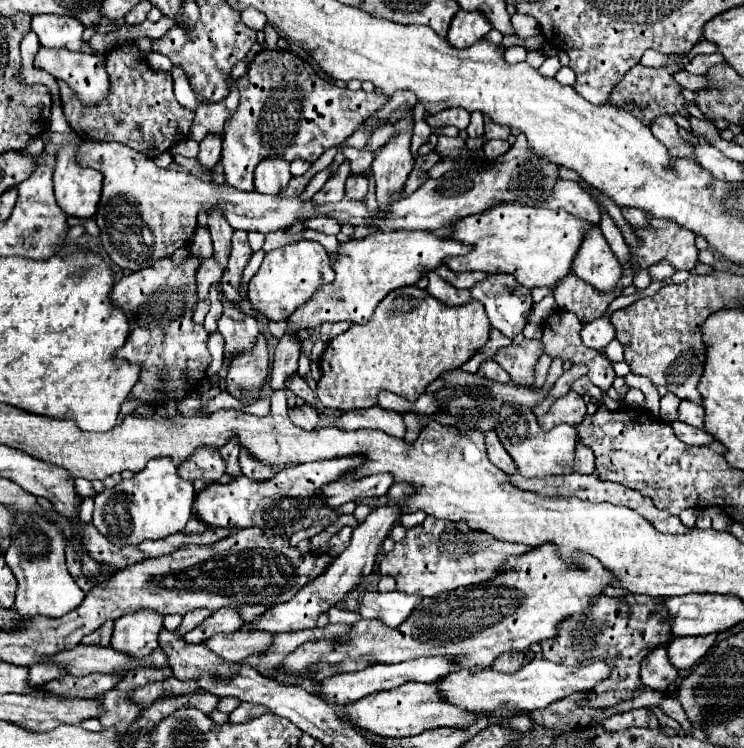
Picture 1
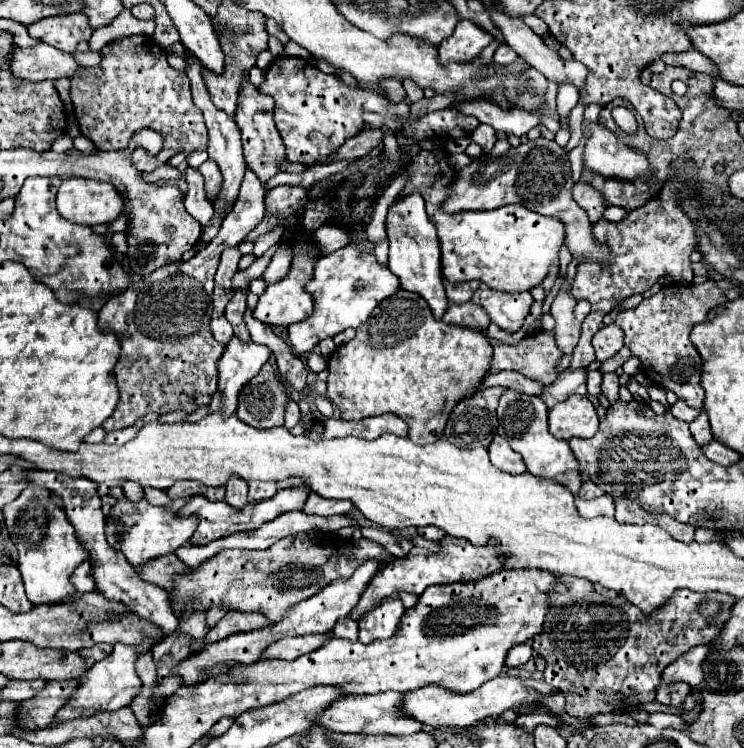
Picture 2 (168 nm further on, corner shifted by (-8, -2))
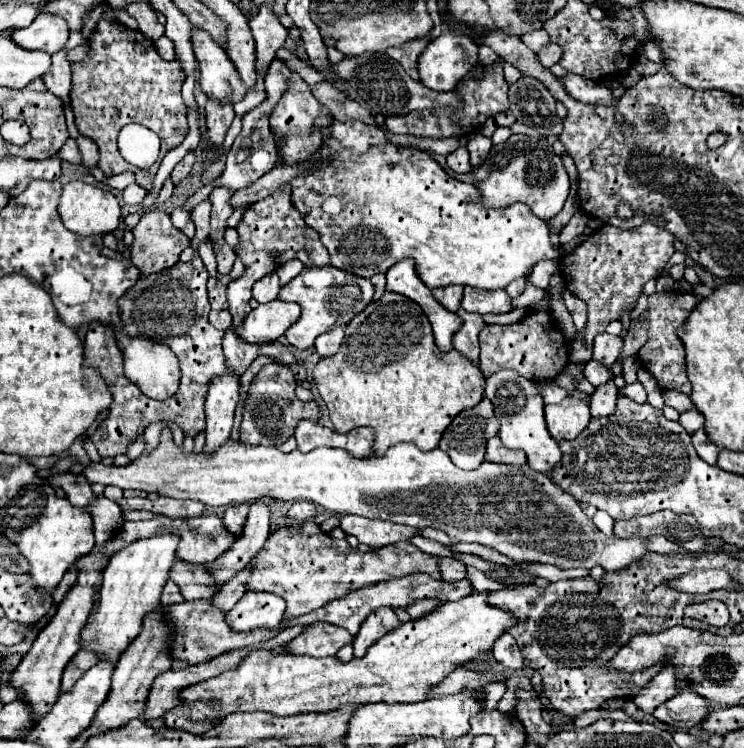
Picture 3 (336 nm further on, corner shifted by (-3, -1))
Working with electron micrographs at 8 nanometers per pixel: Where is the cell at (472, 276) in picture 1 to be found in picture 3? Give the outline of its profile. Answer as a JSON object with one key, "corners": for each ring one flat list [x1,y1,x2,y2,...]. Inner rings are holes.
{"corners":[[447,285,447,287,437,287,433,291,433,297,451,313,455,313,461,305,461,297,463,297,463,285]]}

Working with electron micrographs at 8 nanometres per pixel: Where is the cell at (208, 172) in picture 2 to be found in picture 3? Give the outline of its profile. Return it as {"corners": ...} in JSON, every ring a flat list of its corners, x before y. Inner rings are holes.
{"corners":[[209,199,201,201,201,203,195,205,193,211,191,211,191,217,193,217,195,227,197,227,195,237,191,239,191,247,193,247,193,249,197,249,199,241,203,241,203,239,209,237,209,213,211,213,211,201,209,201]]}

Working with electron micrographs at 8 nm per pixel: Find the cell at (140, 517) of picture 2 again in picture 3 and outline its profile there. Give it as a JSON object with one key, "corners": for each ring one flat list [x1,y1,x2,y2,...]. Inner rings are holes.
{"corners":[[155,535,149,539,131,541,125,549,111,555,105,571,103,571,103,587,99,611,95,617,83,627,81,641,83,647,93,651,99,659,117,661,119,655,127,649,129,641,141,631,143,617,157,609,159,597,165,581,169,579,171,563,175,561,175,549,179,545,179,535]]}

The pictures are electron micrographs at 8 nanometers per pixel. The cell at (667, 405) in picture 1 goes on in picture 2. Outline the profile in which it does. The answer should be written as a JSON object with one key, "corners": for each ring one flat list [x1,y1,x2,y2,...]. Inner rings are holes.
{"corners":[[678,400,678,402,670,408,670,412,672,412,676,418,684,420,684,422,692,422,692,420,702,412,702,410,698,410,698,408,690,408,686,402]]}

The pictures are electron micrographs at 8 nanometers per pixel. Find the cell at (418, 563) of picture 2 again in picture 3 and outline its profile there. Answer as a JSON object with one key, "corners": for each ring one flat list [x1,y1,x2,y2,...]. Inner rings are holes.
{"corners":[[411,573,411,577,401,577,401,579,393,579,393,581,379,581,375,585,365,585,363,589,355,589,335,601,329,601,327,605,323,605,321,609,315,609,307,615,301,617,293,617,287,619,287,625,313,625,317,621,325,621,325,623,333,623,337,627,347,629,351,635,355,635,359,631,359,625,363,623,363,619,375,611,377,607,407,607,411,601,415,599,423,599,423,597,435,597,439,601,457,601,465,595,473,593,473,585,469,579,461,579,461,581,443,581,443,579,433,579,427,577,427,573]]}

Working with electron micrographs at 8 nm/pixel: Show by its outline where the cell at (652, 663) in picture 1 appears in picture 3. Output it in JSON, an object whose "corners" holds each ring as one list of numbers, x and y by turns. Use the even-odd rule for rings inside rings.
{"corners":[[681,689,675,697,665,701,663,705,659,705,653,711,653,717,667,725,673,725,675,729,687,731,695,723,705,719,707,707,709,707,707,699,703,699,697,693,691,693,687,689]]}

